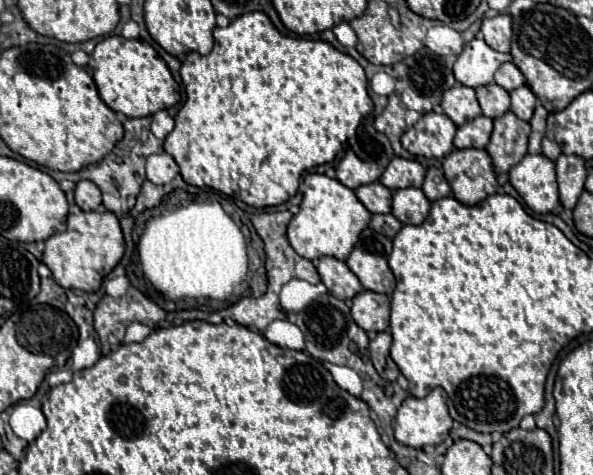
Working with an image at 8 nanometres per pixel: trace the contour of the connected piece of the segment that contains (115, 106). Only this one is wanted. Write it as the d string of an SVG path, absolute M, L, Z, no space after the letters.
M108 36L96 44L86 70L94 78L100 98L114 112L122 112L128 118L152 116L154 112L166 110L180 102L180 86L172 78L166 62L148 42Z

